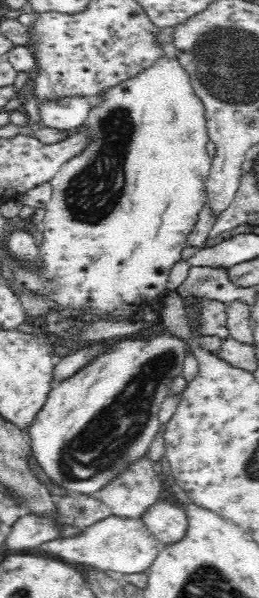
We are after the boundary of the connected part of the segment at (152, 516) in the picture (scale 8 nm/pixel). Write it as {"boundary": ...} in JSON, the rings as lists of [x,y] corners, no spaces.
{"boundary":[[[154,503],[141,517],[146,528],[163,544],[179,541],[188,525],[184,507],[171,503]]]}

